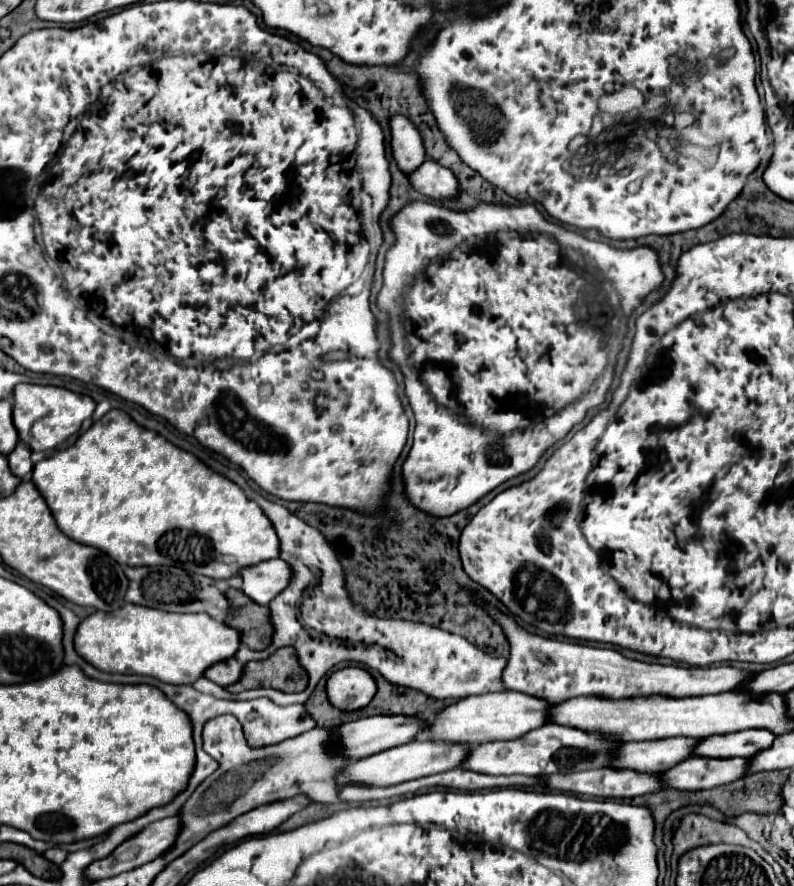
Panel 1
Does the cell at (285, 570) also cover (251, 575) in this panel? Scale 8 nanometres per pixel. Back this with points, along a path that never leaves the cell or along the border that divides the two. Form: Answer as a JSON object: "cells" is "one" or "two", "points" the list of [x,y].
{"cells":"one","points":[[254,581]]}

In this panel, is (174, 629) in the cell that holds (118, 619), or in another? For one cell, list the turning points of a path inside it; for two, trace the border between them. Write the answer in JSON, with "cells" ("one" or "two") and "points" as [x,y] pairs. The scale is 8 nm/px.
{"cells":"one","points":[[154,617]]}

